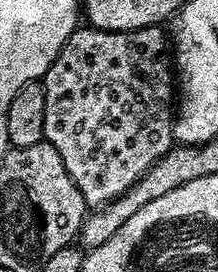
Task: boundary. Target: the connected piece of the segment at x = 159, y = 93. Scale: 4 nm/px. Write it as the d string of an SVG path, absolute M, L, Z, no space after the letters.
M149 26L128 32L108 32L93 28L79 28L64 44L64 48L56 56L53 64L46 69L45 78L41 79L44 88L44 140L60 152L60 160L64 160L64 168L68 168L68 176L80 190L80 196L86 201L87 207L97 208L109 206L121 194L129 190L144 177L156 163L165 156L170 147L175 145L174 120L176 117L176 74L172 69L172 54L168 49L168 34L162 26Z

